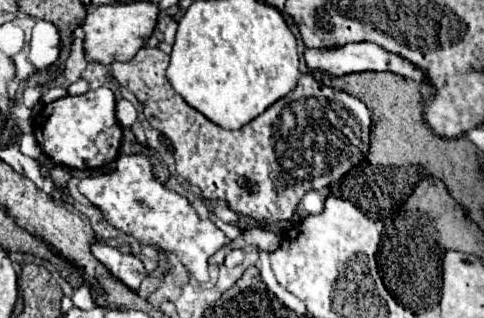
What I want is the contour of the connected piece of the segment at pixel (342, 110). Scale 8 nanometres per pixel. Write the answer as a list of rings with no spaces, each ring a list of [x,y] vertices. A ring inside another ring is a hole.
[[[142,47],[130,61],[126,63],[112,63],[110,73],[112,77],[132,91],[140,103],[144,103],[144,115],[148,117],[150,125],[170,137],[174,143],[174,161],[178,175],[192,187],[198,187],[206,201],[226,201],[228,207],[240,215],[250,215],[256,219],[260,229],[266,229],[272,223],[282,219],[290,219],[300,203],[300,199],[310,191],[320,191],[330,183],[338,181],[344,173],[348,173],[354,165],[358,165],[370,147],[370,127],[372,115],[368,107],[334,87],[326,87],[318,83],[312,75],[302,75],[296,83],[296,89],[272,103],[262,115],[252,119],[238,131],[228,131],[218,127],[216,123],[208,121],[202,113],[192,109],[172,87],[166,79],[168,55],[162,53],[158,47]]]

